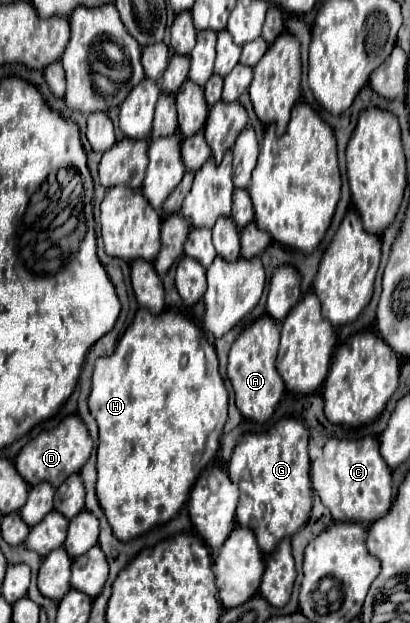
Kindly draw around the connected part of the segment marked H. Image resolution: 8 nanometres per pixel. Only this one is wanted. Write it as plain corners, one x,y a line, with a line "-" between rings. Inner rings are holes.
140,309
136,313
132,325
126,329
122,339
118,341
116,351
110,357
100,357
96,361
94,375
92,375
92,393
90,393
88,405
90,405
90,413
94,415
94,419
98,423
98,439
100,439
98,441
98,463
96,463
96,469
98,469
96,497
98,497
100,507
112,527
114,537
120,541
130,541
130,539
150,531
152,527
164,525
170,519
174,519
180,513
182,505
186,503
198,473
202,473
202,469
208,467
210,461
216,457
218,447
220,447
220,435
222,435
222,429
228,419
228,391
218,373
218,359
216,359
214,345
208,343
202,329
192,319
188,319
176,311
162,311
158,315
152,315
148,309

